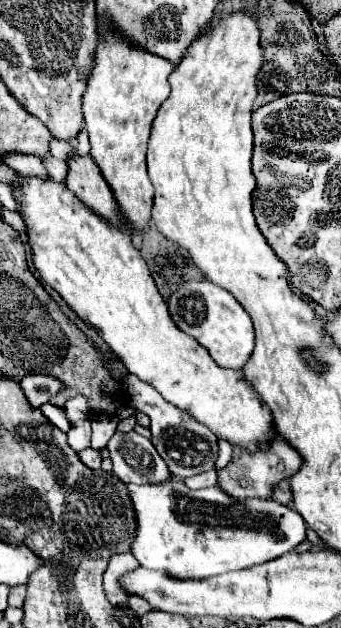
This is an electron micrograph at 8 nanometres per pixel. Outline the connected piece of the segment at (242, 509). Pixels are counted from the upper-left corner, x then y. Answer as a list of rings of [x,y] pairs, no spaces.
[[[170,479],[162,485],[128,485],[136,519],[138,533],[132,543],[132,555],[142,567],[162,569],[166,575],[178,579],[206,579],[212,575],[222,575],[232,569],[240,571],[244,567],[260,565],[272,561],[288,551],[292,551],[300,541],[306,539],[304,519],[290,507],[280,505],[274,499],[246,499],[234,501],[220,487],[208,487],[192,491],[180,479]]]

